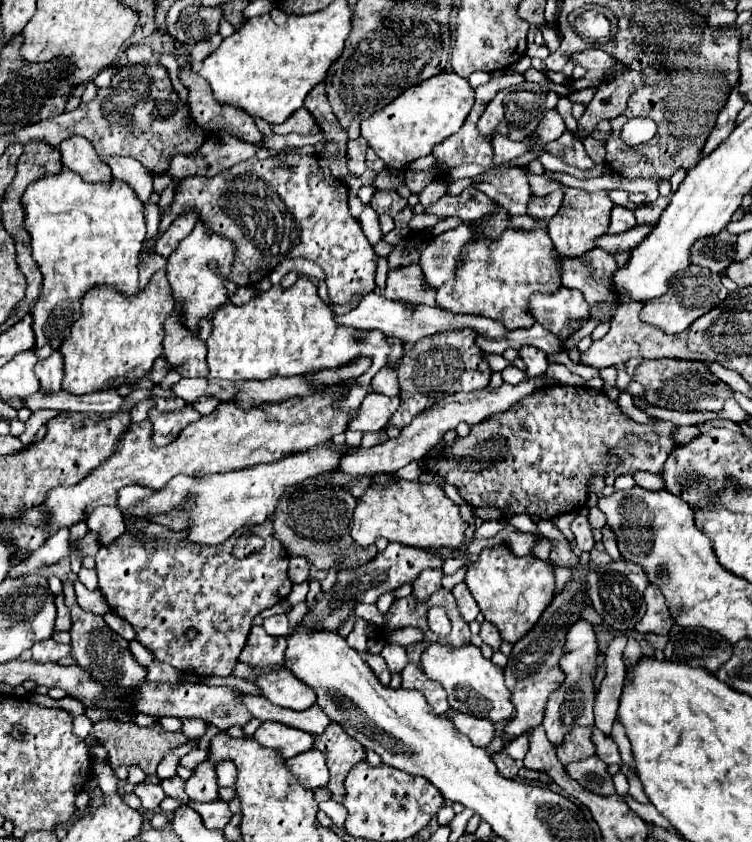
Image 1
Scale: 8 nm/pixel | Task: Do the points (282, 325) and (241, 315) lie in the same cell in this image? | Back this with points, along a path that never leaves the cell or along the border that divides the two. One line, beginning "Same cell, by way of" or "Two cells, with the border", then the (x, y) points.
Same cell, by way of (242, 327)

